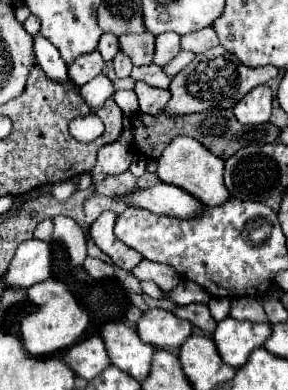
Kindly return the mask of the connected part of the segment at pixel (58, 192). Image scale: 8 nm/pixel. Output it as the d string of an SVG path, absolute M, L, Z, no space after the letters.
M64 180L64 182L58 182L58 184L52 186L52 196L60 202L68 200L74 192L76 192L76 184L72 180Z

